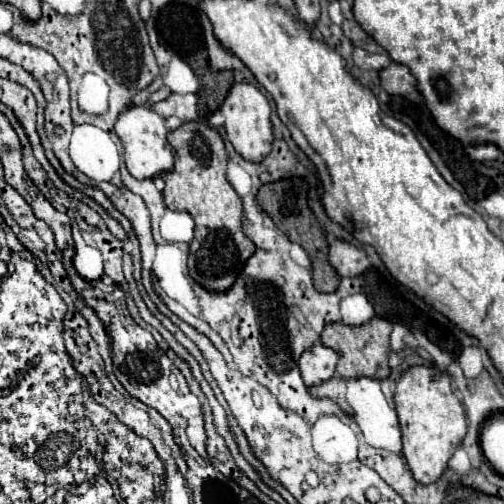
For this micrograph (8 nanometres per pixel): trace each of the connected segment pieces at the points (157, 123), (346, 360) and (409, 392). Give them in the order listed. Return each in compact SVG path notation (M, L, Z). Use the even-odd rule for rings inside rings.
M130 105L126 111L118 115L114 129L124 145L124 161L132 177L152 179L160 175L162 171L172 169L174 155L172 155L172 145L166 139L168 129L164 125L164 119L156 111L152 111L148 105Z
M372 317L364 325L344 325L344 323L328 323L322 331L322 343L332 347L338 353L336 371L340 377L360 377L368 375L374 379L386 379L390 375L388 353L390 353L390 331L392 323L382 317Z
M426 365L408 367L396 383L394 403L402 427L402 453L414 479L424 485L434 483L444 473L448 459L466 435L466 413L450 383L452 379L448 373L438 373L434 367Z

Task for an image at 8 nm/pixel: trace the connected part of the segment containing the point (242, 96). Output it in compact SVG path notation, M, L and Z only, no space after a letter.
M236 83L230 89L228 97L224 99L220 111L226 117L226 123L224 123L226 137L230 139L234 149L248 161L262 161L272 149L274 135L272 135L272 123L270 123L270 103L260 93L260 89L250 83Z

